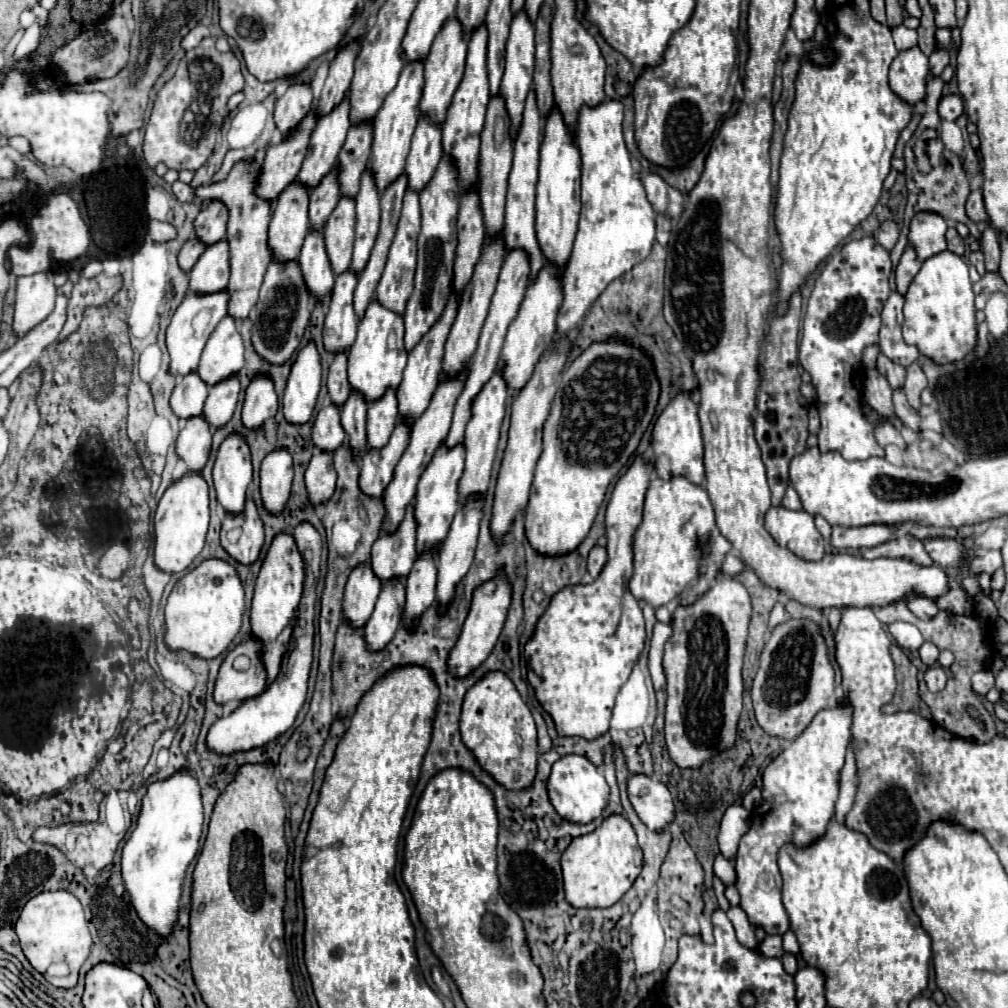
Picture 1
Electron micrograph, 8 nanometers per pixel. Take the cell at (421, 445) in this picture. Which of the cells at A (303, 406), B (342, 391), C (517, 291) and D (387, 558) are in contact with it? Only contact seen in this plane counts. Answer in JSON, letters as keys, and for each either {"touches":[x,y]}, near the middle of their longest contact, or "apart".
{"A":"apart","B":"apart","C":{"touches":[454,406]},"D":{"touches":[398,524]}}

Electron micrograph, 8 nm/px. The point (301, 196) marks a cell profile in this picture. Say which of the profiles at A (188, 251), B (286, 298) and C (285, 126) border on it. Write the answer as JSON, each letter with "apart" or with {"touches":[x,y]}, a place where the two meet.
{"A":"apart","B":{"touches":[284,261]},"C":"apart"}

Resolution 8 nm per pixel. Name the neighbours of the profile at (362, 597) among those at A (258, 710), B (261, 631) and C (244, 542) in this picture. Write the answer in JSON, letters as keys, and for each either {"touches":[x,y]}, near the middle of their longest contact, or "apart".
{"A":"apart","B":"apart","C":"apart"}

